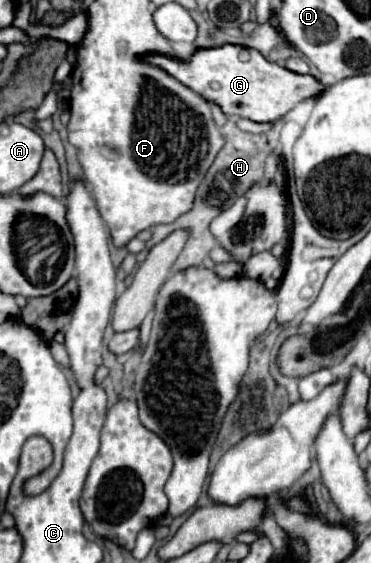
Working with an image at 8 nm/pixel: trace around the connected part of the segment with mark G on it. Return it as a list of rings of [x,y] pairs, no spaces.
[[[223,45],[213,49],[199,49],[189,61],[171,59],[165,55],[145,57],[149,63],[163,67],[183,85],[199,91],[207,101],[217,103],[225,115],[239,115],[255,123],[271,123],[289,113],[299,101],[317,97],[327,87],[313,75],[293,73],[277,63],[267,61],[259,51],[239,45]]]

